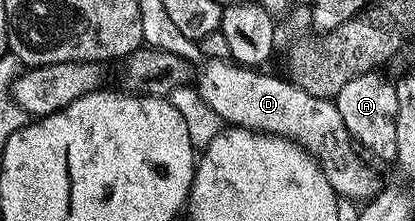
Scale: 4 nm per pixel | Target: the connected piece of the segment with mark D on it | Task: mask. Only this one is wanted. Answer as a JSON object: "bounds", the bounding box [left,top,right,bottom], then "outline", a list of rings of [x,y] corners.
{"bounds":[198,59,377,201],"outline":[[[209,59],[204,65],[198,71],[200,96],[225,124],[295,139],[315,156],[337,196],[367,201],[377,194],[376,175],[363,159],[333,100],[312,97],[287,78],[263,75],[263,70],[241,67],[235,61]]]}

